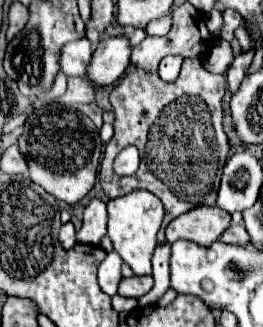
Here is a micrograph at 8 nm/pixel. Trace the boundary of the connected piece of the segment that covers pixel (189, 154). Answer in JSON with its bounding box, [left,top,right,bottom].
[100,58,228,228]

